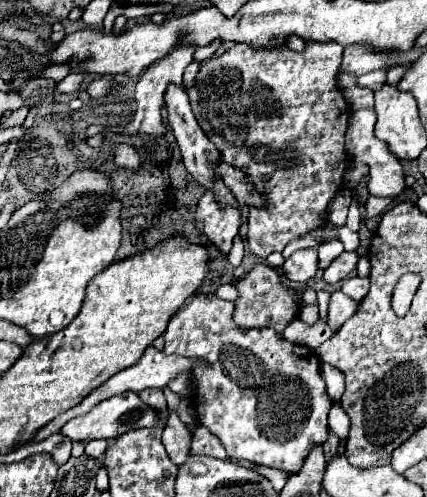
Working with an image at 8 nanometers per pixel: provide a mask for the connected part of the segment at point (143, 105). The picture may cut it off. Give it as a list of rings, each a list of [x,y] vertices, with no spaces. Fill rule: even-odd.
[[[177,46],[169,56],[165,56],[163,60],[151,64],[141,80],[137,82],[137,90],[135,90],[135,96],[137,96],[137,112],[133,116],[131,122],[123,124],[121,126],[108,127],[107,125],[96,124],[91,125],[86,129],[85,140],[89,136],[109,130],[109,132],[115,132],[115,134],[125,134],[125,136],[139,136],[139,134],[147,134],[155,140],[163,140],[165,138],[165,132],[167,132],[167,124],[163,122],[163,116],[161,116],[161,108],[165,106],[165,92],[167,92],[167,86],[175,84],[175,86],[181,86],[183,82],[183,72],[185,68],[193,62],[193,52],[195,52],[195,46]]]

